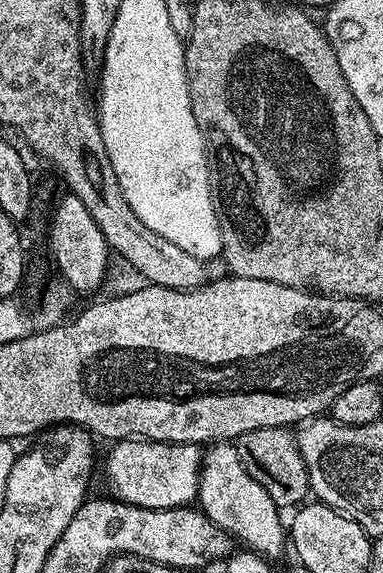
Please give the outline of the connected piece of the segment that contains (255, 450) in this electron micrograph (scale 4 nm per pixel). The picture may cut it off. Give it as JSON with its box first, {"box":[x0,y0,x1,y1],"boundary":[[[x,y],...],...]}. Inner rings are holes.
{"box":[236,426,310,508],"boundary":[[[273,426],[272,428],[256,428],[252,432],[244,432],[236,439],[240,464],[272,496],[279,508],[297,507],[307,501],[310,494],[308,468],[304,464],[304,456],[300,456],[297,437],[289,429]]]}

